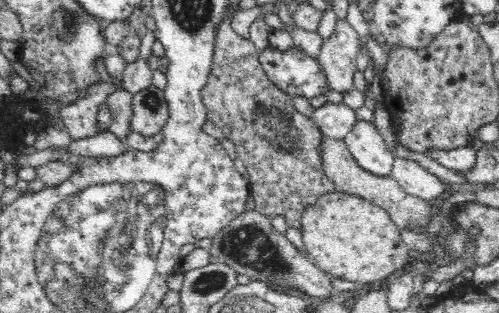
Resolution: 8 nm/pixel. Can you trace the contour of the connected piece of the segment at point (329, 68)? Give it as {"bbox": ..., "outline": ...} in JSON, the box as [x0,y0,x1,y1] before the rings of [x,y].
{"bbox":[318,18,359,94],"outline":[[[337,18],[334,33],[323,42],[318,57],[320,71],[328,91],[345,94],[354,89],[353,75],[357,70],[359,36],[346,19]]]}

